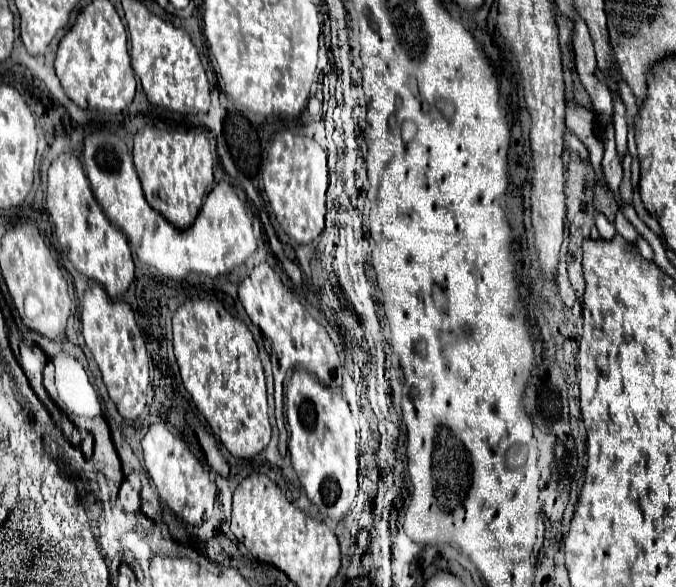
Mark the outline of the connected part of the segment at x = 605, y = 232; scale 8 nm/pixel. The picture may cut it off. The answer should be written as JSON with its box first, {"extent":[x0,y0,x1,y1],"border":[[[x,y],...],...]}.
{"extent":[595,213,615,239],"border":[[[597,213],[595,223],[597,223],[597,229],[599,229],[599,233],[601,233],[603,239],[613,239],[613,235],[615,235],[615,227],[613,227],[613,223],[609,223],[601,213]]]}

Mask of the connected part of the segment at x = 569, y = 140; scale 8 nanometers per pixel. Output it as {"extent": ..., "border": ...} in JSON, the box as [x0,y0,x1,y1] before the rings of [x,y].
{"extent":[565,129,589,163],"border":[[[565,129],[565,149],[567,149],[569,153],[577,153],[585,163],[589,161],[589,151],[587,151],[587,147],[585,147],[583,141],[581,141],[575,133],[571,133],[569,129]]]}

